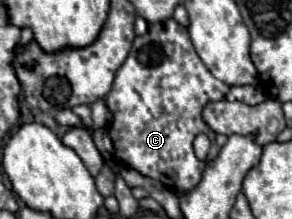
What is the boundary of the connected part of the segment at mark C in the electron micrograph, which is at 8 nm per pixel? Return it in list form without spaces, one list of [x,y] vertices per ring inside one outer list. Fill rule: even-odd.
[[[174,19],[150,23],[148,27],[150,29],[146,35],[140,35],[134,39],[132,51],[124,61],[124,65],[118,69],[112,91],[104,99],[106,107],[112,113],[112,121],[106,125],[106,131],[114,143],[114,161],[120,167],[134,169],[144,177],[160,181],[176,195],[184,195],[200,183],[204,169],[218,157],[218,151],[220,151],[220,147],[216,145],[216,133],[210,131],[210,127],[202,119],[202,109],[210,101],[222,101],[228,95],[230,87],[218,81],[216,77],[212,77],[212,73],[208,73],[208,69],[204,67],[204,63],[194,51],[194,45],[190,41],[186,27],[178,25]],[[198,133],[206,133],[212,141],[210,153],[204,161],[196,159],[192,149],[192,141]]]

